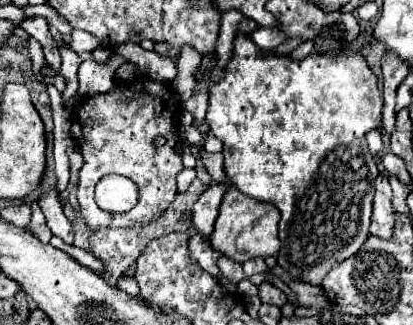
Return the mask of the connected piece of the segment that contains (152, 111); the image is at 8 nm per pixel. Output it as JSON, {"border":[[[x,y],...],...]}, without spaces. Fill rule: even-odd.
{"border":[[[138,80],[134,84],[116,84],[114,92],[98,98],[84,98],[78,108],[72,112],[72,138],[78,144],[84,164],[80,168],[80,182],[78,182],[78,202],[82,206],[82,216],[88,224],[88,228],[106,228],[106,226],[134,226],[134,224],[148,224],[162,216],[162,212],[170,206],[170,202],[176,196],[176,174],[180,172],[180,156],[174,150],[174,144],[178,142],[178,130],[176,126],[176,112],[178,112],[180,100],[174,94],[172,86],[164,86],[160,82],[152,80]],[[156,136],[166,136],[168,142],[164,146],[154,146]],[[108,174],[120,174],[136,182],[140,190],[140,198],[136,208],[123,214],[112,214],[98,208],[94,202],[94,186],[100,182],[100,178]]]}

